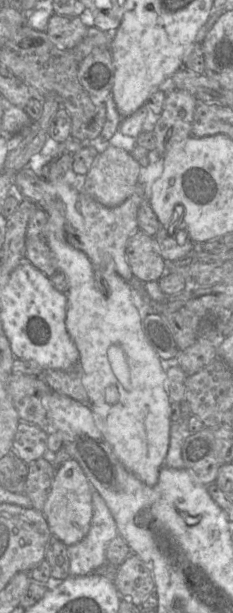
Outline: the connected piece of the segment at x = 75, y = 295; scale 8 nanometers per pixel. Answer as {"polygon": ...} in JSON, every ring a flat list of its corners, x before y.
{"polygon":[[60,212,48,213,48,222,46,225,46,243,55,257,58,271,65,274,68,280,68,293,67,297,67,316,66,316,66,328,67,331,75,343,79,351,79,362,78,366,82,372,82,383,86,389,89,398,89,407,93,413,94,421,98,429,102,432,107,442,110,444,114,454,118,460,132,472,139,480,148,486,154,486,157,484,159,479,159,473,161,468,165,465,165,459,169,449,170,443,170,428,171,428,171,401,168,395,168,389,166,387,167,375,166,371,168,366,177,365,177,360,161,360,152,346,147,341,145,334,142,329,142,315,135,307,132,299,132,284,122,279,115,272,101,272,103,277,105,288,102,288,101,284,95,280,95,270,92,262,88,256,70,245,65,237,64,233,64,215]]}

